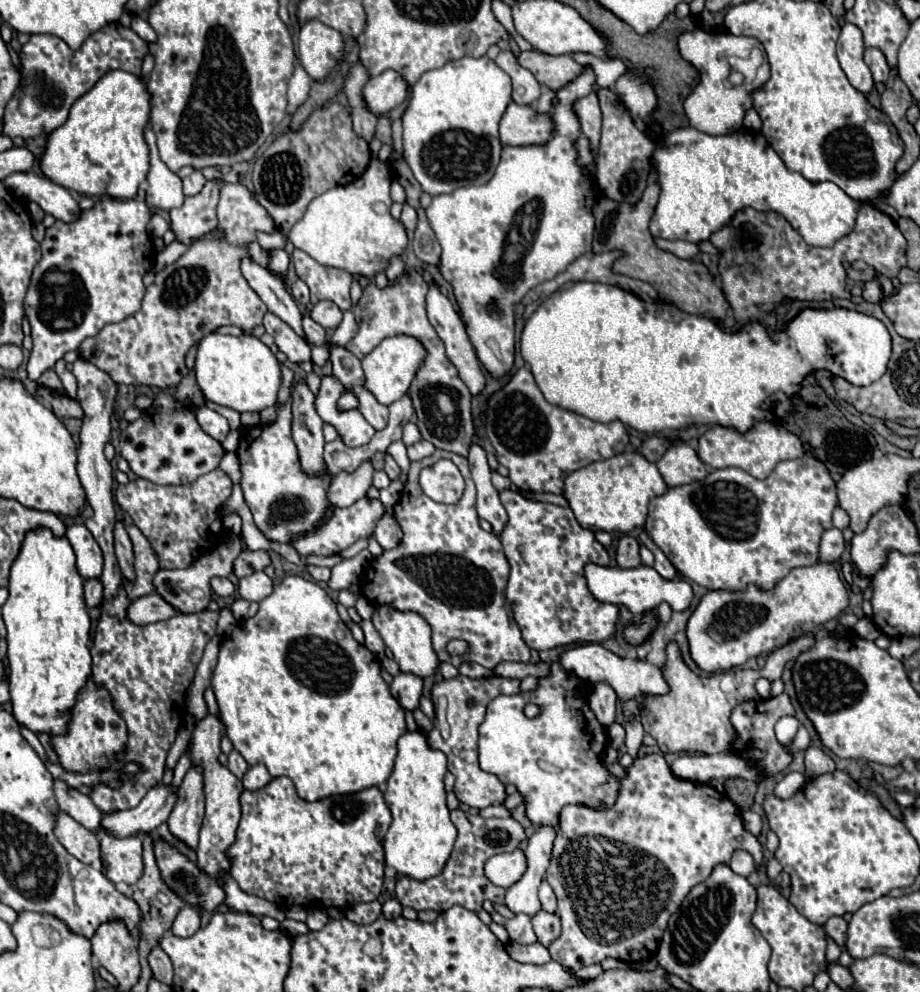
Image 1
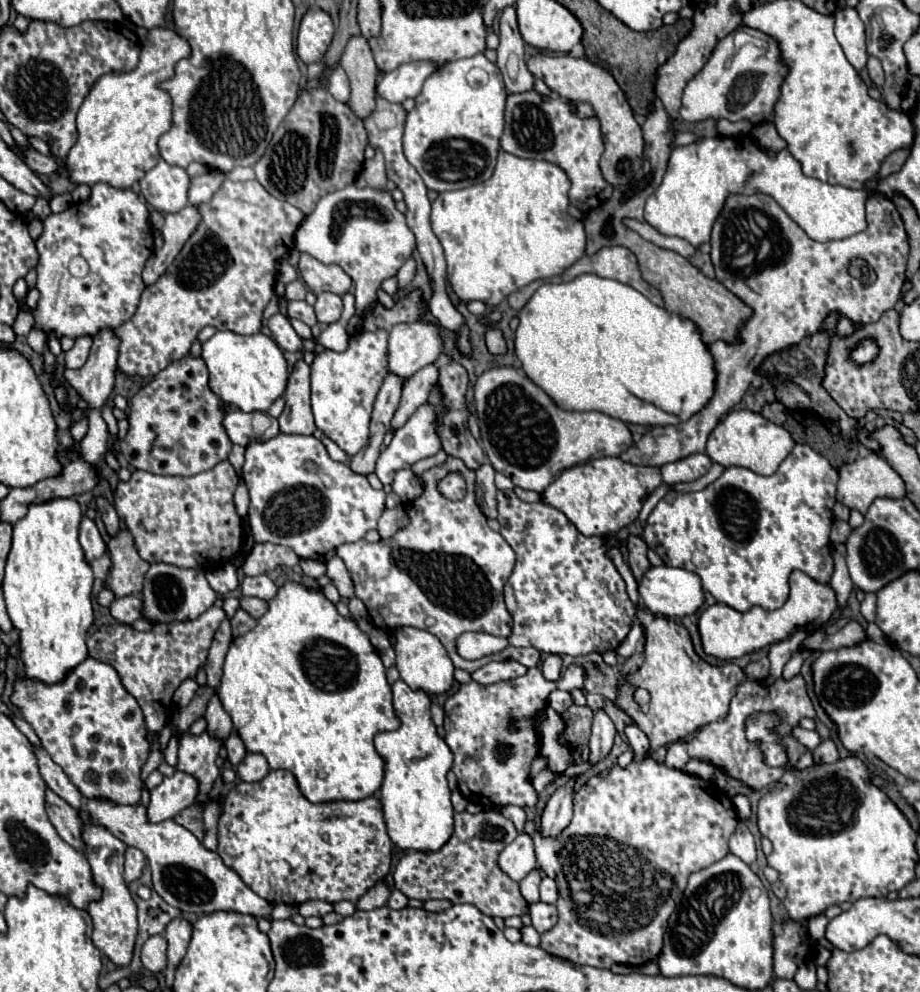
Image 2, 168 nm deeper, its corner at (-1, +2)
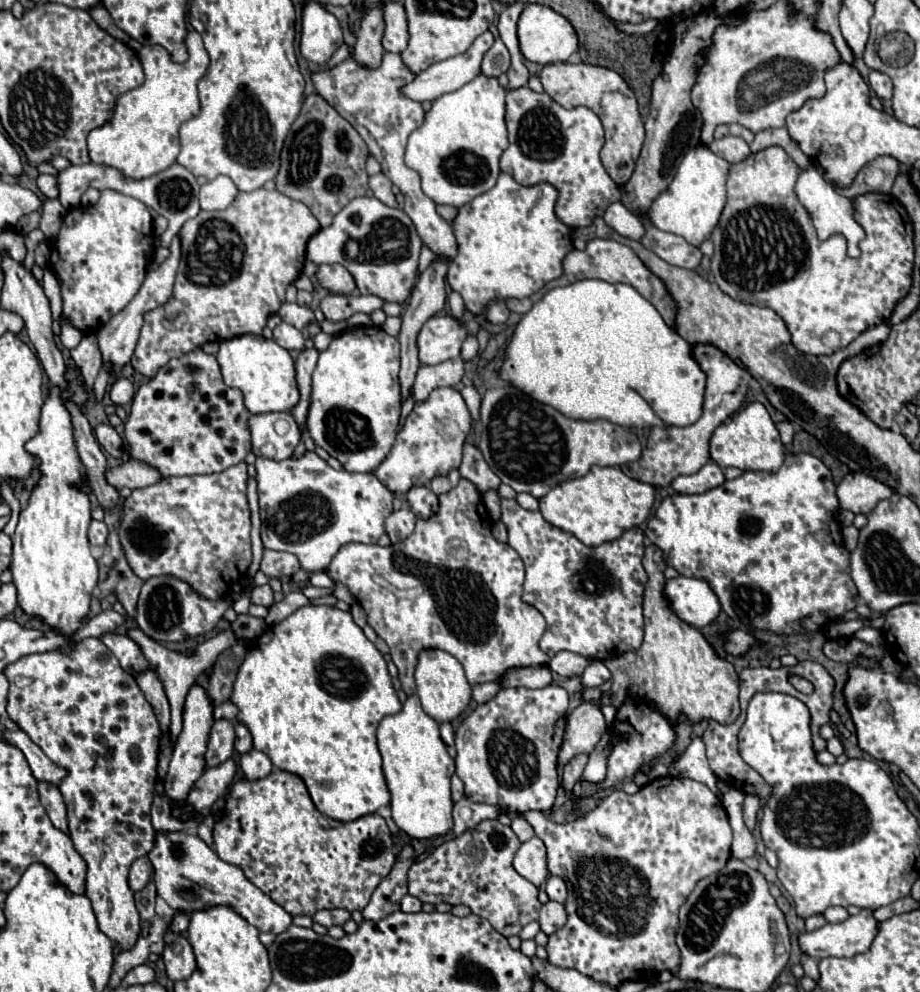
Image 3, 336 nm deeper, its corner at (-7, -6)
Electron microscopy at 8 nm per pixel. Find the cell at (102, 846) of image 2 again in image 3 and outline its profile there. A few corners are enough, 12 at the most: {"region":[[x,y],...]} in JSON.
{"region":[[101,639],[7,665],[99,929],[139,935],[157,717]]}

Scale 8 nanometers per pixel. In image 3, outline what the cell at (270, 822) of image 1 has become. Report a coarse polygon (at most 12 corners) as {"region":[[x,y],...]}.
{"region":[[281,769],[231,787],[213,841],[291,915],[363,911],[395,865],[373,813]]}

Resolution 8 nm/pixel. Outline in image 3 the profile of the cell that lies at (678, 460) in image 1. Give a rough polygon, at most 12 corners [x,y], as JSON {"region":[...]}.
{"region":[[709,461],[697,473],[671,483],[677,493],[705,493],[725,481],[723,469]]}

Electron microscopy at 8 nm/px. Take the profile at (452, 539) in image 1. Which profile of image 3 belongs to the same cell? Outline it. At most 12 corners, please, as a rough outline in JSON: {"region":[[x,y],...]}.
{"region":[[461,479],[345,585],[415,693],[419,651],[471,685],[547,665],[523,561]]}

